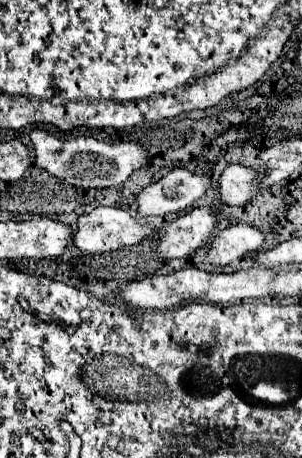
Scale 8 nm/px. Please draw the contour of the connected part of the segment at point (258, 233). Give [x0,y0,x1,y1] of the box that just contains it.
[207,223,265,265]

